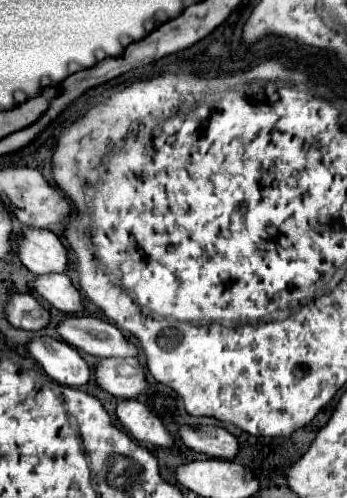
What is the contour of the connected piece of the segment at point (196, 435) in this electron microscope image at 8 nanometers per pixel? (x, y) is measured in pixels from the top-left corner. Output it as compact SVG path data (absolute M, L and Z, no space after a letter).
M181 427L179 435L189 449L207 453L215 459L235 459L239 453L237 437L233 437L223 427Z

